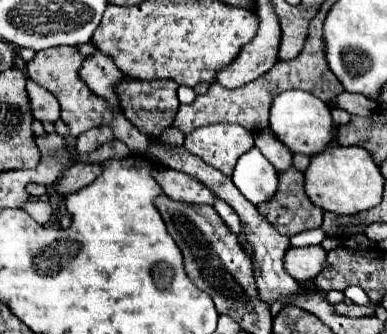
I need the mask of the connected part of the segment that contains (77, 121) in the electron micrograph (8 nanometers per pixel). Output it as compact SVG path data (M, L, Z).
M52 47L52 49L38 51L28 61L26 69L28 69L28 77L32 81L40 83L42 87L46 87L50 93L56 95L56 99L60 101L60 107L62 107L62 119L70 127L70 135L72 137L78 137L78 135L86 133L88 129L92 129L92 127L106 125L106 127L112 127L114 139L126 143L132 153L144 155L146 149L148 149L148 141L150 141L148 135L140 133L130 121L126 121L126 117L124 117L122 111L114 111L108 101L104 101L98 95L94 95L88 89L88 85L80 79L80 67L82 67L84 59L86 57L76 47Z

